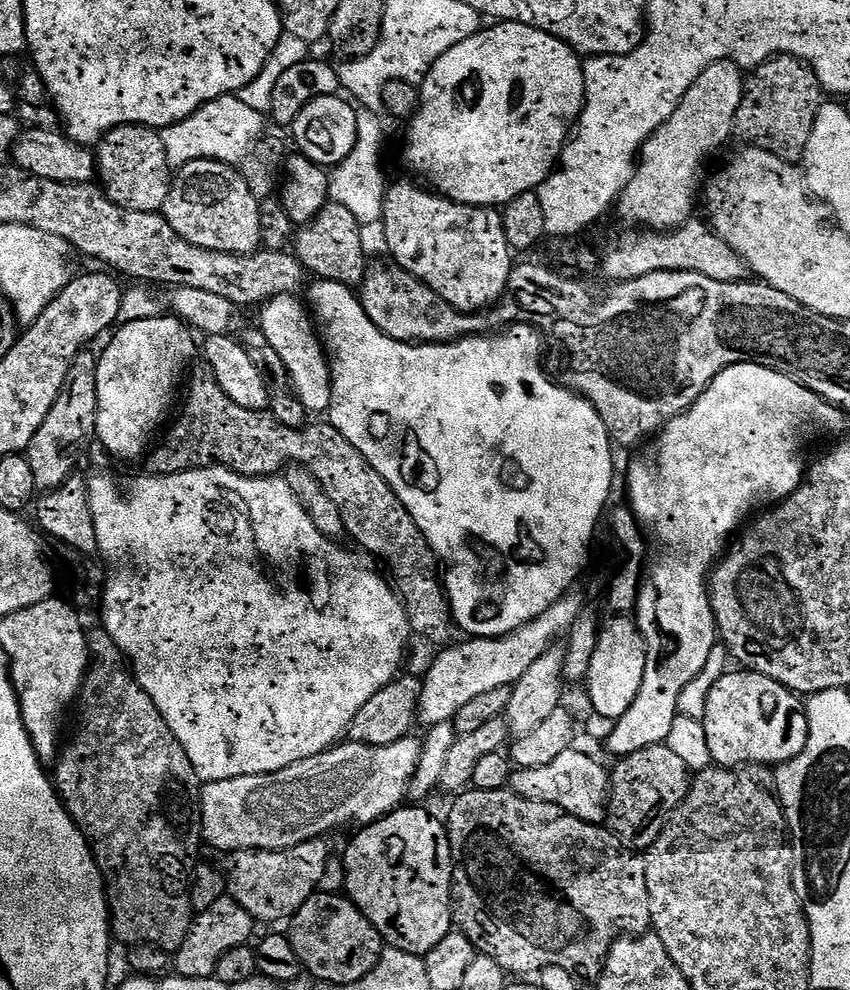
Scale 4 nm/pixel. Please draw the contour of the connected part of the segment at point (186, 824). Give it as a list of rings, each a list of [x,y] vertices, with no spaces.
[[[97,630],[96,633],[91,633],[88,644],[92,661],[84,679],[84,687],[81,688],[78,697],[80,717],[76,720],[76,729],[72,732],[72,741],[69,744],[67,741],[63,745],[54,765],[54,771],[56,771],[56,776],[54,772],[54,783],[57,792],[60,793],[61,800],[64,802],[64,809],[71,814],[73,822],[80,827],[82,834],[88,839],[88,845],[92,847],[96,865],[100,868],[100,873],[104,875],[104,882],[108,889],[108,911],[112,922],[113,937],[119,943],[121,940],[122,943],[128,944],[127,946],[153,944],[162,950],[175,954],[182,946],[182,942],[186,942],[186,934],[190,930],[194,919],[190,887],[190,865],[193,863],[192,855],[199,848],[202,848],[202,833],[200,830],[200,789],[202,781],[194,770],[182,742],[178,742],[178,738],[170,730],[167,715],[156,705],[151,692],[138,679],[137,673],[130,667],[124,651],[114,642],[114,638],[110,638],[108,632]]]

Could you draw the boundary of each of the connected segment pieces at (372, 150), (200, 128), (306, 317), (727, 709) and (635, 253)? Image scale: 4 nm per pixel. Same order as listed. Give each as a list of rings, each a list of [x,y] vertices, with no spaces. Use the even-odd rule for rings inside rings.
[[[357,111],[358,138],[354,150],[334,168],[334,200],[348,208],[362,226],[376,224],[373,228],[365,227],[362,232],[362,245],[369,258],[380,258],[389,251],[386,240],[384,219],[384,196],[388,192],[389,181],[384,181],[384,164],[380,155],[384,152],[384,140],[380,137],[380,124],[368,112]]]
[[[233,94],[202,106],[197,112],[190,114],[190,118],[170,125],[162,133],[170,160],[180,166],[190,160],[247,161],[266,136],[264,120],[266,124],[265,113],[246,106],[245,102]]]
[[[292,294],[275,296],[262,307],[262,332],[290,374],[295,394],[309,413],[327,413],[332,405],[332,371],[307,305]]]
[[[728,670],[706,698],[703,722],[712,764],[725,768],[745,764],[779,766],[802,754],[808,737],[805,701],[765,672],[740,671],[744,672]]]
[[[699,218],[685,222],[681,228],[673,228],[667,232],[655,230],[624,230],[608,244],[604,257],[600,260],[600,268],[609,276],[609,281],[633,280],[646,274],[659,272],[693,272],[706,274],[706,278],[714,278],[714,282],[744,282],[749,279],[750,267],[713,229],[711,223],[704,224]]]

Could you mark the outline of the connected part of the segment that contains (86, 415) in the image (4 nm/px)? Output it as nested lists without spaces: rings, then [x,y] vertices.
[[[85,350],[77,354],[74,362],[70,366],[70,374],[66,374],[66,382],[54,402],[50,406],[50,414],[46,414],[46,419],[42,421],[42,426],[38,426],[38,434],[30,438],[30,446],[26,450],[26,455],[30,466],[34,469],[34,480],[37,489],[51,490],[62,486],[77,471],[76,463],[80,460],[80,455],[87,450],[96,440],[96,415],[98,414],[98,356],[92,350]]]

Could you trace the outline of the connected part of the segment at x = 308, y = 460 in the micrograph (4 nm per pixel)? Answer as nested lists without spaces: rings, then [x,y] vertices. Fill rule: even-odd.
[[[202,366],[194,372],[188,405],[181,410],[176,425],[163,433],[164,441],[147,453],[147,475],[169,476],[195,468],[223,466],[241,476],[275,477],[289,466],[309,468],[338,505],[345,533],[352,535],[360,543],[357,545],[379,561],[390,576],[392,571],[391,579],[404,601],[413,633],[440,644],[436,646],[447,645],[453,639],[454,621],[452,605],[444,591],[441,565],[430,542],[418,530],[418,522],[410,518],[410,510],[402,506],[386,478],[366,462],[363,454],[331,422],[312,422],[300,430],[292,429],[268,410],[246,410],[246,406],[235,404],[212,368]]]

